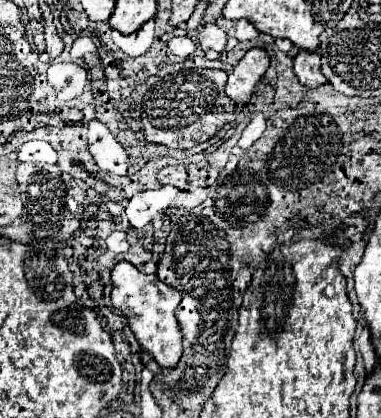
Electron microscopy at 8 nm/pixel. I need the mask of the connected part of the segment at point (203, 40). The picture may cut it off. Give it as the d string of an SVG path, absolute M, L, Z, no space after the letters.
M208 23L198 31L198 45L200 45L202 51L220 53L224 49L224 45L226 45L226 33L218 25Z

